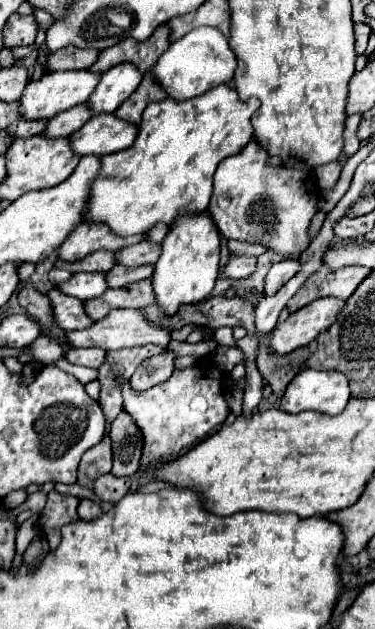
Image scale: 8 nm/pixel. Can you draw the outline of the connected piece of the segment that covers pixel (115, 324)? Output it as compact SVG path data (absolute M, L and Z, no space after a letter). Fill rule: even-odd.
M114 309L112 313L108 313L104 319L92 323L88 329L82 331L68 331L66 333L66 341L70 343L70 347L100 347L100 349L124 349L124 347L140 347L146 343L154 343L160 347L168 347L170 343L170 331L162 329L162 327L154 327L150 325L142 313L138 309Z

